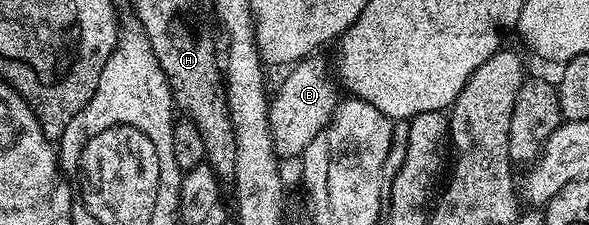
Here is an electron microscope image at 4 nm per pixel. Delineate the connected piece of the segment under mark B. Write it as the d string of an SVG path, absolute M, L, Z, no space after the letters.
M309 54L303 60L295 62L290 73L273 94L268 106L268 118L277 156L299 156L320 132L329 126L332 114L339 104L337 84L330 72L330 65L320 57L321 54Z

